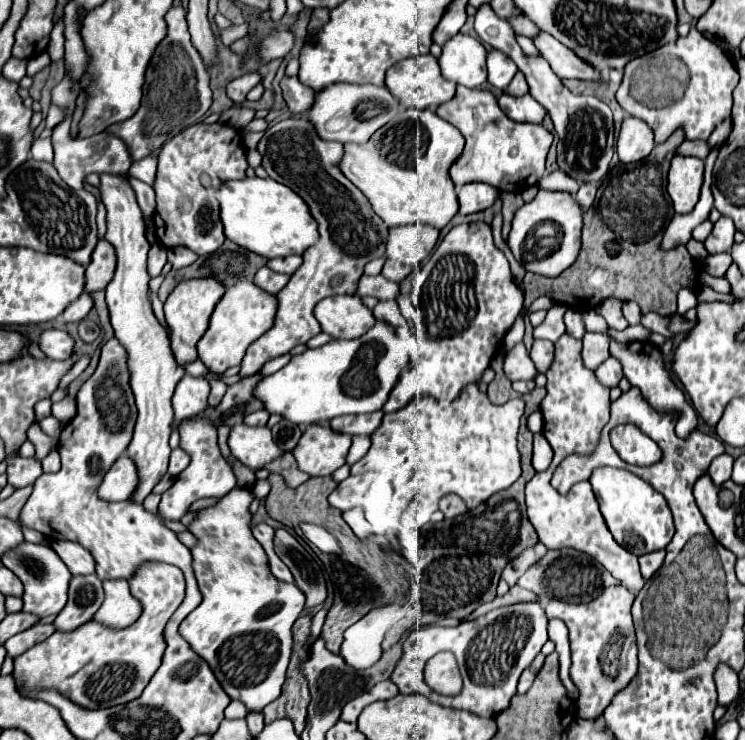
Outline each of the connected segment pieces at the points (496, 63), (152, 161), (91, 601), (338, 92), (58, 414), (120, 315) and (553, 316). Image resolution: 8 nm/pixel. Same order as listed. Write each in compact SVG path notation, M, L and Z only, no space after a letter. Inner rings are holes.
M497 50L489 52L487 70L489 70L489 82L503 92L509 86L509 82L513 80L513 76L519 72L517 66L513 64L513 60L509 60L509 56L505 56L503 52L497 52Z
M148 156L136 161L129 169L129 176L153 185L157 172L157 157Z
M95 574L77 576L69 584L69 600L55 618L55 628L71 632L85 622L91 622L95 612L101 608L103 586Z
M331 84L317 94L315 106L309 110L309 118L323 140L335 140L341 144L355 142L365 144L373 132L391 122L401 110L399 100L383 86L357 86L357 84Z
M65 396L61 402L53 404L51 414L53 414L57 420L67 420L67 418L73 418L73 416L75 416L75 400L73 400L71 396Z
M101 174L101 200L107 204L107 234L105 240L113 244L117 252L117 270L109 286L105 288L105 300L111 314L111 324L115 330L115 338L125 346L127 352L127 368L129 368L129 386L135 396L135 404L139 410L135 434L127 448L127 456L137 464L141 484L133 494L135 502L143 502L153 486L167 472L169 462L169 436L173 432L173 406L171 398L177 382L185 376L185 370L177 366L173 352L169 348L169 338L161 322L155 318L151 310L151 302L147 298L149 290L149 272L147 272L147 254L149 242L145 238L145 222L141 208L135 198L135 190L129 184L129 176L109 176Z
M555 304L549 312L543 324L539 324L533 332L533 338L545 338L555 342L561 334L565 334L565 322L563 322L563 314L565 314L565 306L563 304Z

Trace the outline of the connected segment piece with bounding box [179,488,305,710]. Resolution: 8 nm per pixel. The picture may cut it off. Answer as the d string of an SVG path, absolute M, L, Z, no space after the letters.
M235 488L219 500L217 506L205 508L189 524L189 530L197 536L197 544L191 548L193 572L203 594L203 602L181 622L179 632L189 646L209 662L223 690L233 698L247 704L249 710L263 710L273 702L285 684L287 666L293 646L293 624L305 608L305 596L295 584L277 580L269 572L267 556L257 540L251 536L251 512L249 506L255 500L251 488Z

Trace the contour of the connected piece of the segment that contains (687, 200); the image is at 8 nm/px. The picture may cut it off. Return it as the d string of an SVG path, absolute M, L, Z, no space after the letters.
M673 156L667 176L667 192L673 200L673 208L677 214L687 214L695 208L701 184L703 184L703 160Z

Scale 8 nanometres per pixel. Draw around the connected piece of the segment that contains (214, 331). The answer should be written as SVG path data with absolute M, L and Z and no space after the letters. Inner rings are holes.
M237 282L233 288L227 288L227 292L221 296L221 300L215 306L215 312L209 322L209 330L197 344L199 360L211 372L217 374L225 372L231 366L241 364L245 350L273 326L275 312L277 312L275 296L265 294L253 282Z

